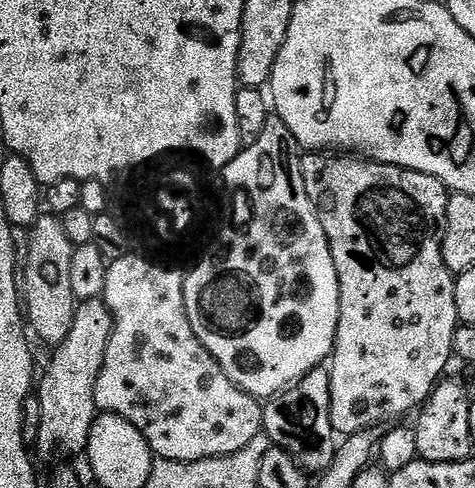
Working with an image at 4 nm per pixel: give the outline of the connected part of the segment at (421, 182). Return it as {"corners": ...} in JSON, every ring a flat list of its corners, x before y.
{"corners":[[306,151,301,156,301,169,303,186,307,186,307,198,311,198,319,214,323,234,327,234,327,242,331,246,331,258,335,258,335,270,339,274,339,326,327,371,331,386,331,426,338,437,344,438,381,426,377,424,388,425,390,422,400,421,397,419,407,415,408,412,416,413,446,375,445,367,448,366,449,360,454,359,453,343,459,327,455,310,457,281,454,272,447,270,447,262,443,262,443,234,447,218,447,202,451,193,442,180,437,180,433,176,406,168,396,168,393,164,374,164,364,158,342,158,337,154]]}

